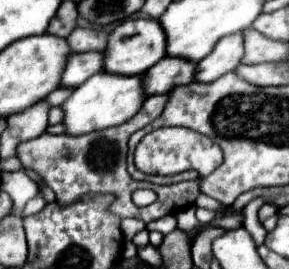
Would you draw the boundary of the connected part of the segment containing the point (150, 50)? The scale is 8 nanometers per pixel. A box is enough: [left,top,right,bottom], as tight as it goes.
[104,18,166,76]

